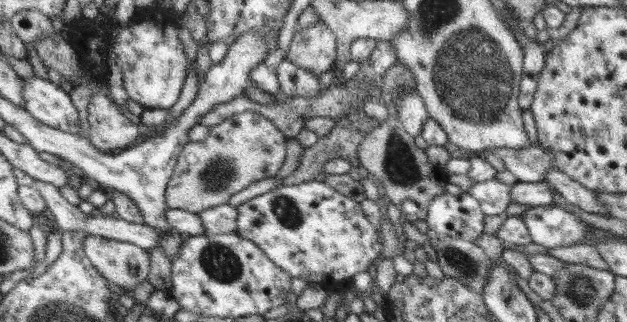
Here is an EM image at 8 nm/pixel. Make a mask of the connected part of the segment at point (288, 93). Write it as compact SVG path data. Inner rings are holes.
M286 58L274 70L278 77L278 83L280 83L280 91L283 92L283 99L316 97L322 90L320 76L316 77L314 73L294 65Z

